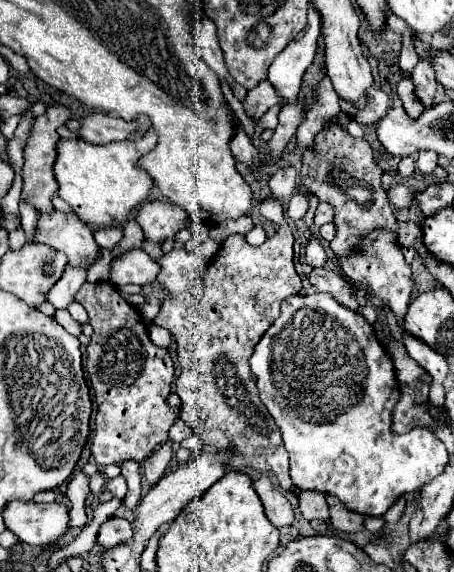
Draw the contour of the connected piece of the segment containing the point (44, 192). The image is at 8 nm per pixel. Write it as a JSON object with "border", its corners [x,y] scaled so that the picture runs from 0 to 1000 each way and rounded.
{"border":[[[110,187],[97,201],[88,201],[66,226],[66,240],[53,257],[53,288],[48,288],[48,341],[44,348],[70,355],[84,372],[115,372],[115,344],[128,334],[128,316],[119,309],[119,285],[128,274],[128,222],[154,208],[154,194],[141,187]]]}

